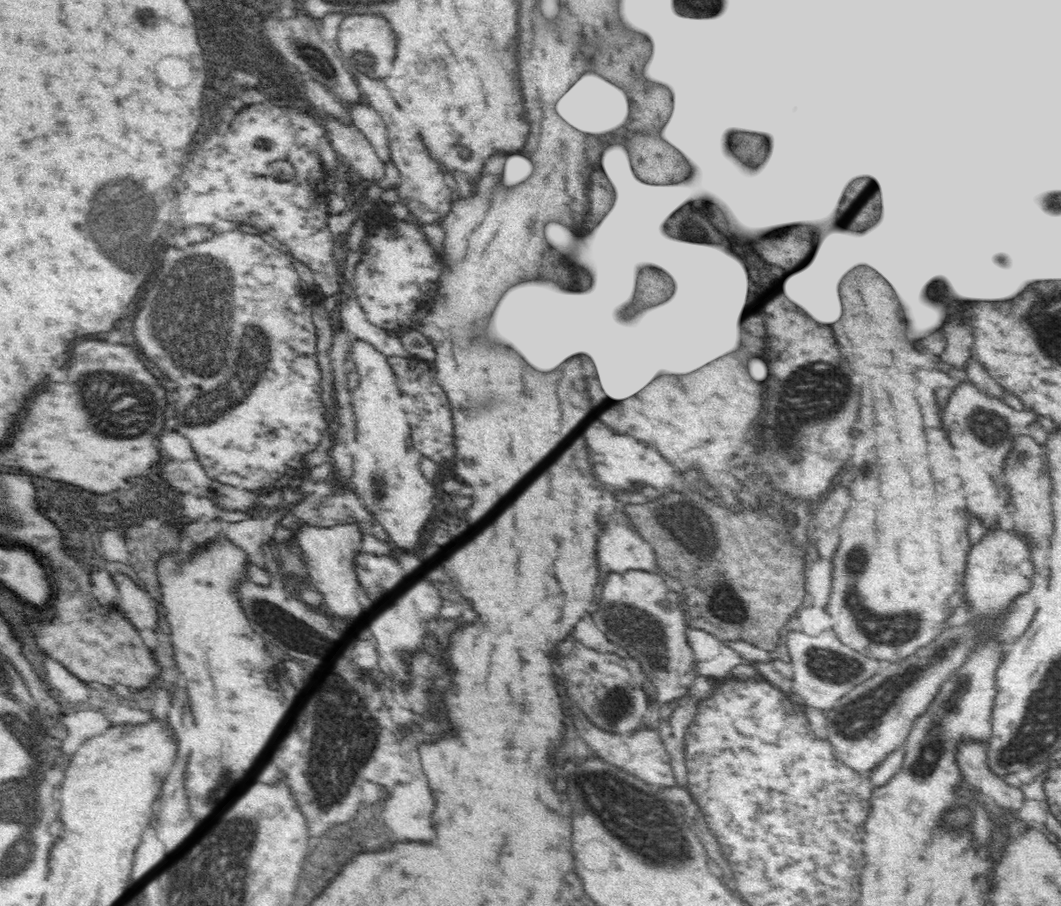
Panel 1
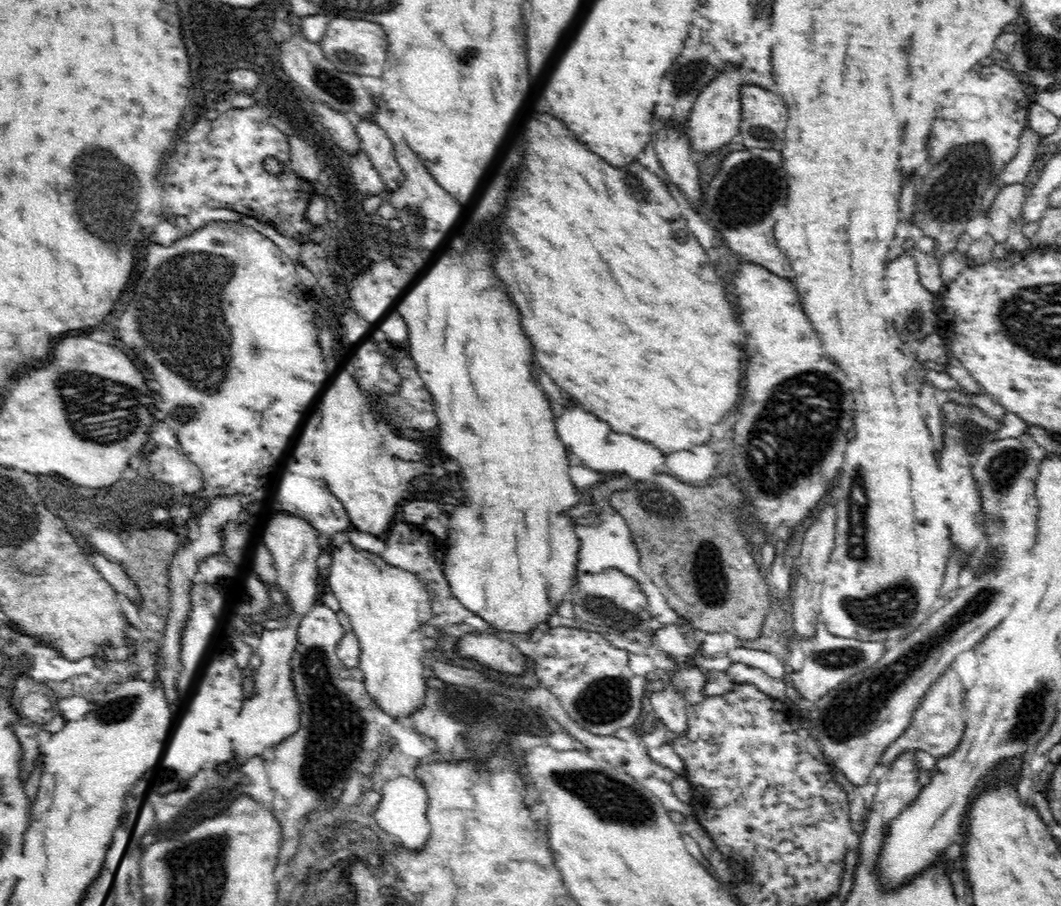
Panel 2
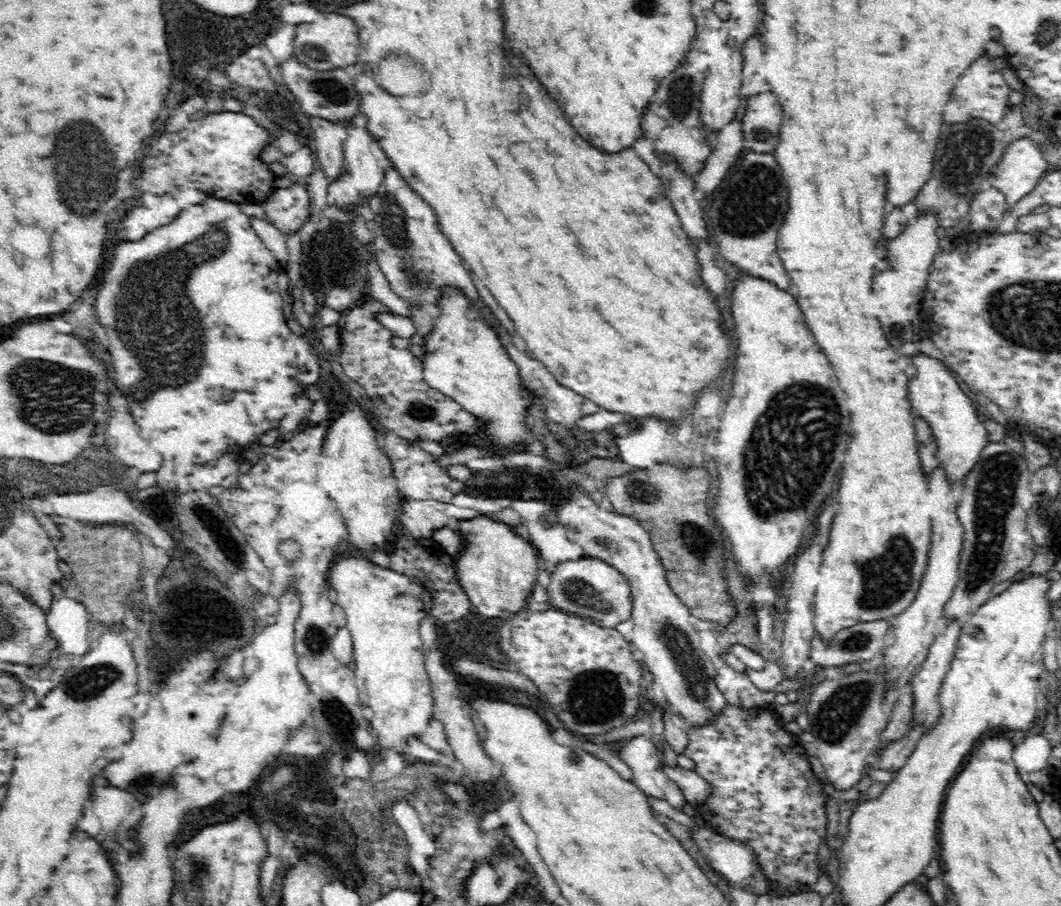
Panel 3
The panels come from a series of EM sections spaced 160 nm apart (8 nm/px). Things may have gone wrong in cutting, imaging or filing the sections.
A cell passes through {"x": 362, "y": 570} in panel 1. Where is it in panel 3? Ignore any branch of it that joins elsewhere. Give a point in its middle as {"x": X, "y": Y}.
{"x": 384, "y": 609}

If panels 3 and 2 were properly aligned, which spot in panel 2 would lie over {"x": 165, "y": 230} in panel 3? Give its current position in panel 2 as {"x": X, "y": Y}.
{"x": 173, "y": 235}

